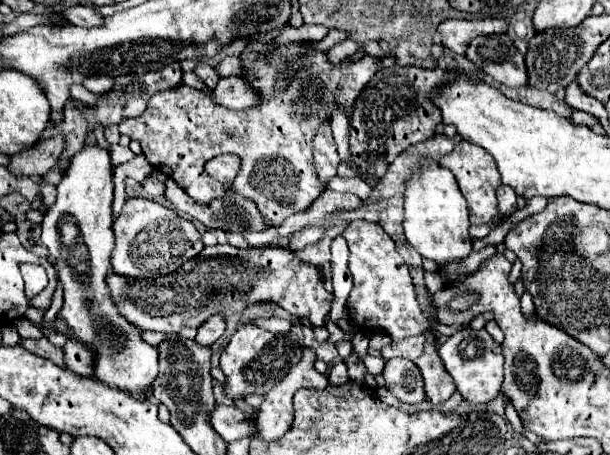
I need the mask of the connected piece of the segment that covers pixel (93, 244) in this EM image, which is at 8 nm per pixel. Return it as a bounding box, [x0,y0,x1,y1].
[41,144,159,398]

